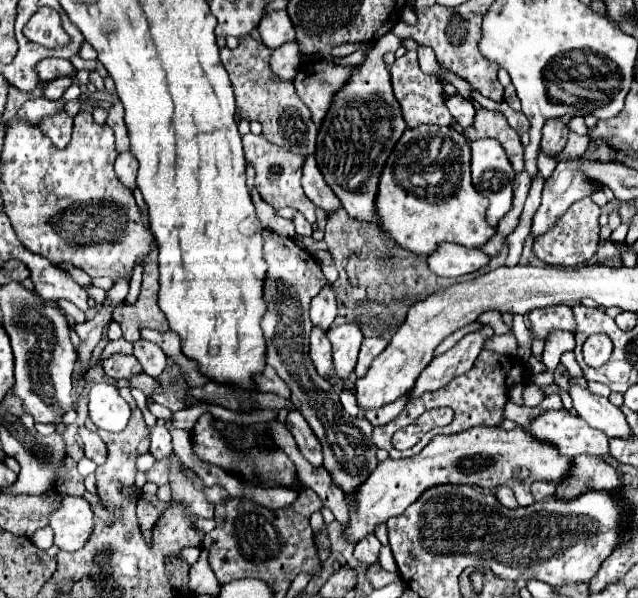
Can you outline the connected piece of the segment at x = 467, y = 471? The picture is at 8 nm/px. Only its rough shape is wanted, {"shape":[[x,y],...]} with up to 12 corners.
{"shape":[[513,430],[435,436],[379,462],[351,496],[357,544],[435,484],[505,484],[519,506],[557,486],[573,458]]}

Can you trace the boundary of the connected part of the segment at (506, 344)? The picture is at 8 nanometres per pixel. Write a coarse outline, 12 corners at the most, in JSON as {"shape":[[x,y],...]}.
{"shape":[[513,334],[487,338],[485,348],[513,356],[517,340]]}

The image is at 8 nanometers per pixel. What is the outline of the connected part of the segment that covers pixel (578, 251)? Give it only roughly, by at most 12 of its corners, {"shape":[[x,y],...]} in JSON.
{"shape":[[573,202],[557,230],[533,244],[547,264],[587,264],[597,252],[601,208]]}

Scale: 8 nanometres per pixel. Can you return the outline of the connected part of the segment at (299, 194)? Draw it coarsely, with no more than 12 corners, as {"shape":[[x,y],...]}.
{"shape":[[243,136],[255,188],[275,210],[293,206],[315,224],[301,188],[301,154]]}

